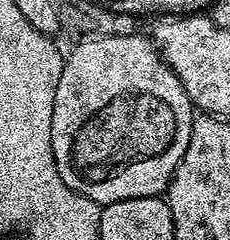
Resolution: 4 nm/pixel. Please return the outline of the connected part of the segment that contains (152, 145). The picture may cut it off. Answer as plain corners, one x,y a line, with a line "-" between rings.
105,39
101,42
93,42
81,46
80,50
70,58
66,67
65,77
61,80
61,86
57,91
55,108
51,112
51,148
55,152
55,164
63,184
91,200
95,200
101,206
106,206
119,200
131,200
139,196
151,196
156,198
164,195
169,189
169,181
179,168
179,160
183,160
183,152
187,152
187,140
191,140
191,128
195,117
195,107
189,101
183,84
175,76
175,72
161,59
161,54
156,46
147,46
140,39

